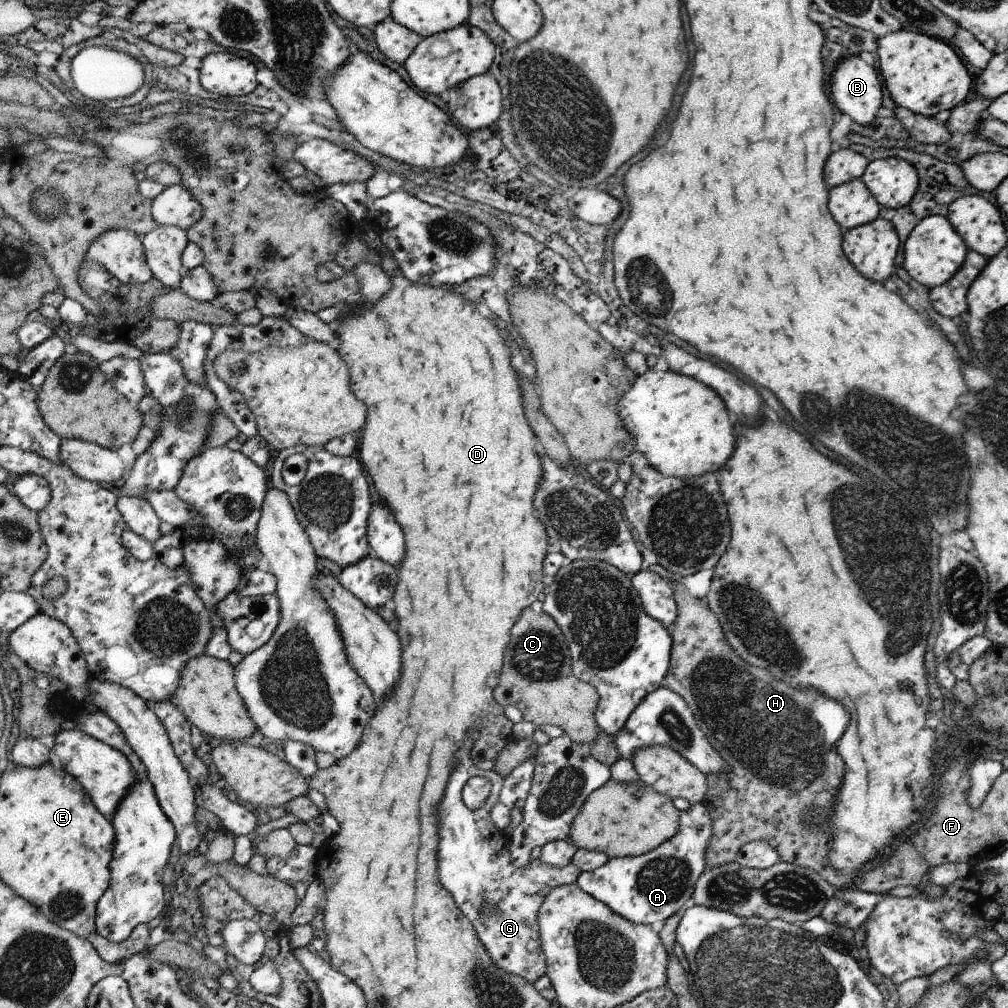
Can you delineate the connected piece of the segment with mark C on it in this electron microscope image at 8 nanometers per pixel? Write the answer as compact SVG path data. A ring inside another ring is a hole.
M528 608L520 616L520 622L516 622L516 630L512 630L512 646L508 646L508 658L504 658L504 682L500 682L500 690L496 690L496 702L503 707L514 705L522 713L523 720L533 722L536 727L544 724L560 726L576 742L592 745L598 738L600 728L595 717L599 706L598 690L592 683L584 682L575 675L570 646L564 633L552 615L543 610L534 612Z

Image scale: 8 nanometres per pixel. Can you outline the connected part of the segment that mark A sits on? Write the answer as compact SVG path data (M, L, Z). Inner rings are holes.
M704 802L691 804L681 814L679 831L669 841L664 841L650 852L638 856L614 857L599 869L583 871L578 885L625 919L661 927L675 912L684 910L684 904L693 896L695 885L706 869L707 846L711 842L714 819Z

